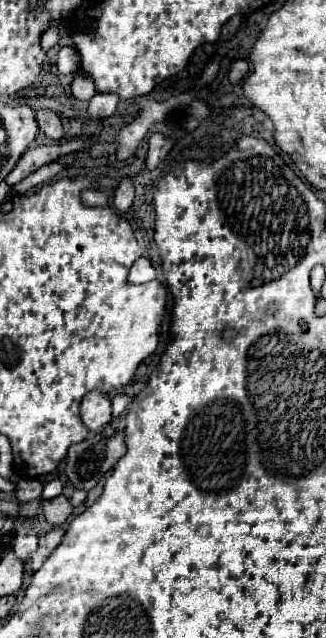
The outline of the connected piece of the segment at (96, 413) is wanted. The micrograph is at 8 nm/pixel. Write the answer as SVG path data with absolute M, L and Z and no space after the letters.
M90 391L80 405L80 417L84 425L92 431L108 425L112 421L112 403L110 393L102 391Z

